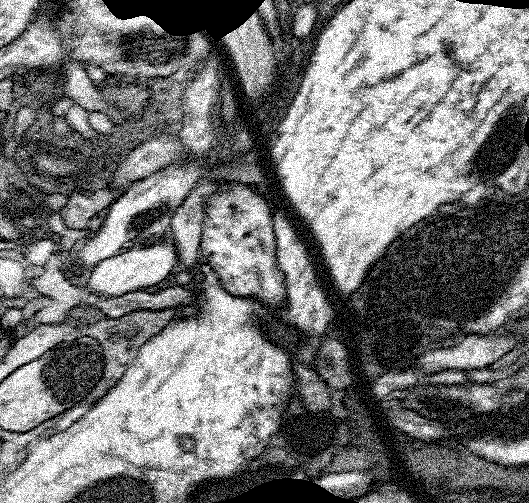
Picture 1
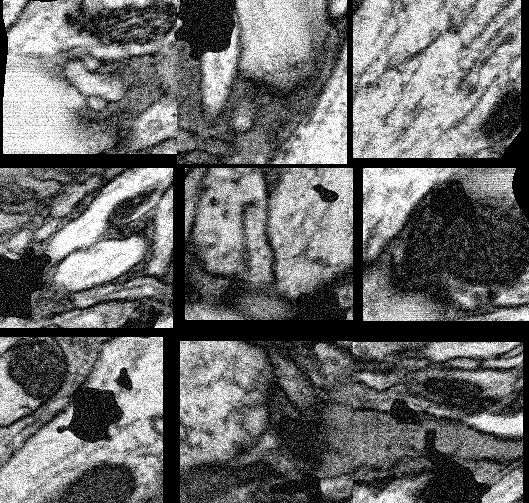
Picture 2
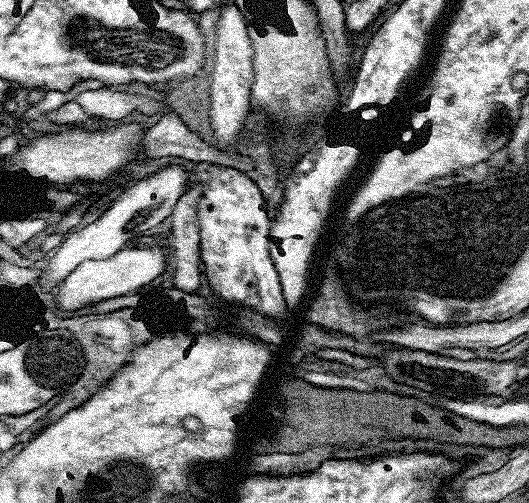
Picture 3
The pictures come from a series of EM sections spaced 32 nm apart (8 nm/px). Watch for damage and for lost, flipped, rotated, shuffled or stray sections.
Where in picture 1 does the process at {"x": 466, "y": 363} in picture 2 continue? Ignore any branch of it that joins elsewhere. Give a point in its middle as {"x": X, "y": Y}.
{"x": 448, "y": 377}

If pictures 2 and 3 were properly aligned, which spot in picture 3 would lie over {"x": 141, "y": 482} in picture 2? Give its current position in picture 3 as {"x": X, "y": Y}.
{"x": 166, "y": 481}

